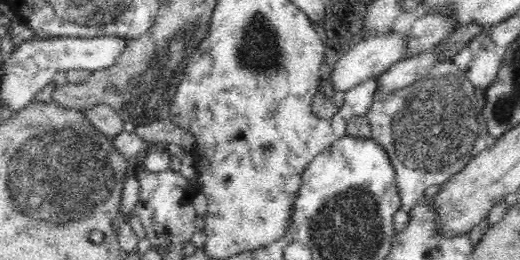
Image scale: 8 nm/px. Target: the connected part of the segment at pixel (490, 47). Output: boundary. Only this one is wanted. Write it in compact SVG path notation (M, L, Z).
M481 33L460 49L452 62L465 73L475 88L487 88L498 75L502 54L490 35Z

